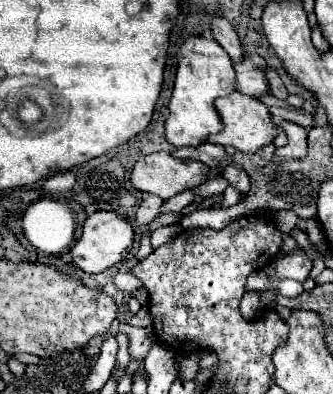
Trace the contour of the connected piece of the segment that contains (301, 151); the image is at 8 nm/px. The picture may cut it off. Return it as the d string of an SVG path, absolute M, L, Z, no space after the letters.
M281 121L279 123L281 129L285 129L289 141L285 147L277 149L277 157L281 159L293 159L293 157L305 157L307 155L307 129L297 125L297 123L289 123L289 121Z

